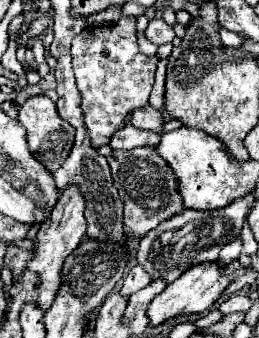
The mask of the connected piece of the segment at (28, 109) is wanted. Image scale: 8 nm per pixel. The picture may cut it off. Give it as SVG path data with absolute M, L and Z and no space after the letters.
M42 94L32 96L32 98L28 98L24 102L24 106L22 106L20 114L18 114L18 122L26 128L28 146L30 146L32 156L38 162L42 162L50 172L56 172L70 154L70 148L74 144L74 128L56 114L54 102L50 98L46 98L46 96L42 96Z

